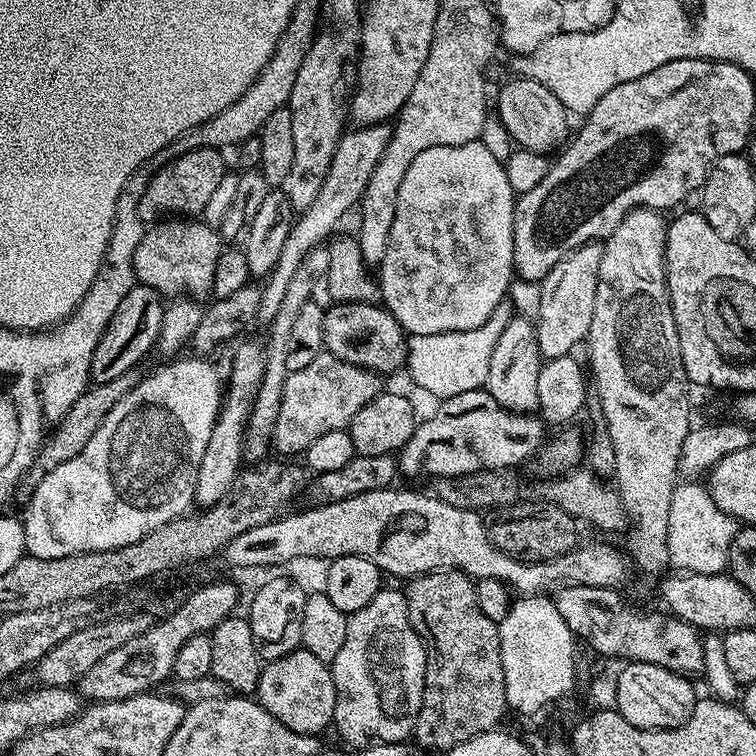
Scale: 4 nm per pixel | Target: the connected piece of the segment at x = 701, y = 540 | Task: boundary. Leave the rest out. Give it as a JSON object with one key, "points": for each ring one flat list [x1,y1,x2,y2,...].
{"points":[[679,483,670,502,667,527,669,565,678,572,722,574,728,567,730,544,739,527,739,523,713,500,705,485]]}

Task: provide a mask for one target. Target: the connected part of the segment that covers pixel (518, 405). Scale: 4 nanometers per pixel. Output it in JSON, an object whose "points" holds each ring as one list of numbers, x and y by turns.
{"points":[[513,318,494,345,494,354,490,354,490,374,484,388,508,412,535,413,538,409,538,374,541,363,535,323,531,319]]}

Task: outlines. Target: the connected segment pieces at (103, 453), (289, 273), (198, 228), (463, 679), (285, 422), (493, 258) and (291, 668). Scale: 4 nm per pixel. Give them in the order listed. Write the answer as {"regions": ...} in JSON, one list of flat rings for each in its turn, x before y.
{"regions":[[[169,359,157,372,149,376,147,373,140,384,106,414,106,422,94,430,94,438,82,446,82,454,59,464,42,478,38,487,31,489,32,501,28,504,28,513,22,516,27,555,66,558,70,554,130,546,130,542,146,538,150,530,166,526,166,522,185,515,193,507,198,466,222,407,222,376,207,359,182,359]],[[384,122,353,127,340,137,338,146,334,150,334,158,330,162,330,170,326,170,326,182,322,182,322,190,318,192,318,198,314,198,314,202,303,209,295,219,290,235,286,238,286,246,282,246,282,258,278,258,278,266,274,266,271,275,263,283,264,293,256,315,257,321,271,322,274,314,278,314,278,306,282,306,282,297,285,296,294,273,298,271,298,266,302,266,302,258,306,258,310,250,321,247,333,235,331,232,339,226,340,219,351,208,353,211,359,205,370,174,374,174,374,166,378,166,391,137,392,129]],[[165,218,153,223,138,242,138,250,134,250,134,274,139,283,150,286,165,298,183,297,187,294,193,298,203,298,212,291,215,266,222,251,219,231,200,218]],[[451,570,428,572,422,577,422,583,419,579,412,578,407,581,407,584,407,595,414,598,415,607,417,604,424,611,420,613,416,610,410,611,410,622,427,645,428,653,428,661,424,667,422,706,418,710,414,740,421,749,429,748,432,752,447,754,454,746,483,732,493,731,499,725,496,723,503,718,504,712,509,711,506,678,502,670,500,653,500,625,486,618,486,614,482,614,482,606,478,604,476,581,465,572]],[[326,350,321,352,318,358,314,358,314,362,310,362,310,366,288,373,282,390,282,406,278,410,278,422,274,426,272,435,272,448,284,455,281,457,296,458,307,450,310,442,314,442,314,438,327,434,329,430,347,428,348,423,354,418,354,414,358,414,358,410,362,410,362,406,366,406,366,402,370,402,375,396,380,395,382,391,380,380,382,380,382,376,379,372,371,372,369,368,363,368,350,362,342,362,342,358,332,356]],[[479,140,466,142,462,146,430,146,430,150,422,150,422,154,418,154,418,158,410,162,410,170,406,170,402,186,398,186,398,210,394,210,394,226,390,226,390,242,386,242,386,258,382,258,382,262,378,265,379,299,389,314,402,325,408,336,474,330,492,317,496,307,505,303,507,296,504,295,512,284,512,276,514,280,515,209,516,196,510,186,510,178,506,178,504,161,494,158,494,154,490,154,490,150,486,150,486,146]],[[303,646,261,667,254,696,282,726,290,726,298,734,319,737,320,732,333,727,336,691,331,667,322,658,314,658]]]}

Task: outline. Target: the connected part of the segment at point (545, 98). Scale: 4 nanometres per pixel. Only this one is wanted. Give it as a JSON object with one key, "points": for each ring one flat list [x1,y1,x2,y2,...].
{"points":[[512,78,512,81,501,90,500,97,497,100,495,97,494,108,506,126,509,137,519,147,548,154,551,153,551,148,559,149,569,139,570,113,550,89,542,86,542,82]]}

